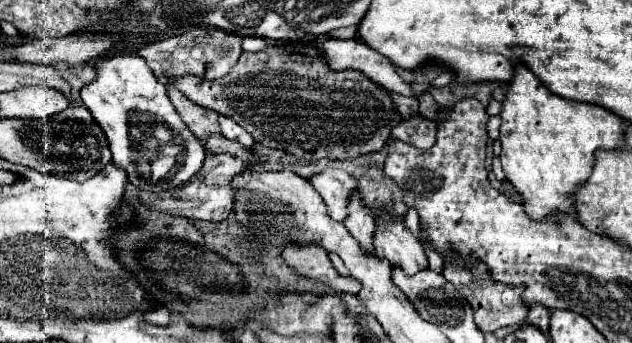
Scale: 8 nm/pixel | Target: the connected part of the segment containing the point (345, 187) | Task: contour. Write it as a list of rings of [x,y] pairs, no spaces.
[[[326,168],[324,172],[314,174],[310,178],[310,184],[326,202],[330,216],[334,220],[342,222],[346,218],[346,202],[348,202],[350,190],[354,190],[354,186],[356,186],[356,180],[350,174],[346,174],[344,170]]]

